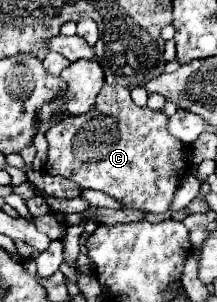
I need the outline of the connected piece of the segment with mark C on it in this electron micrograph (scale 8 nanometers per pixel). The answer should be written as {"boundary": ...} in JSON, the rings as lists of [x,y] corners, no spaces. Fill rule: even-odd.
{"boundary":[[[104,84],[90,112],[72,116],[46,132],[48,160],[44,172],[64,176],[82,188],[102,190],[126,208],[162,214],[188,174],[188,150],[168,132],[168,116],[138,108],[128,88]]]}

